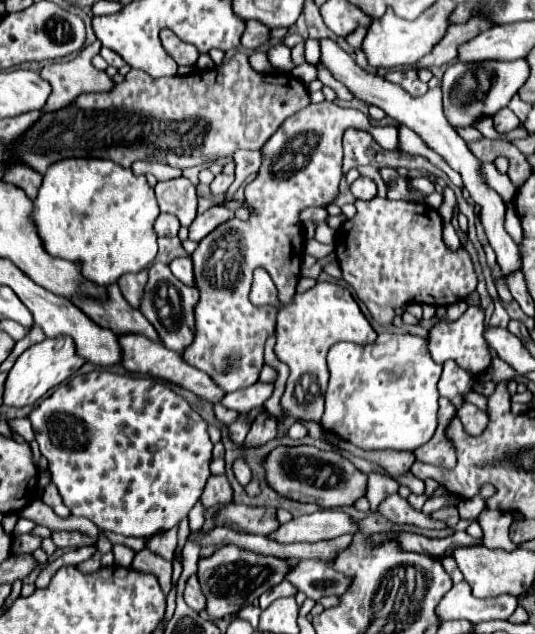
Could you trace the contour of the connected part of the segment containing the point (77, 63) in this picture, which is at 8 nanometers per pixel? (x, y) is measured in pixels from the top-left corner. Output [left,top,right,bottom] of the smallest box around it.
[40,42,114,112]

